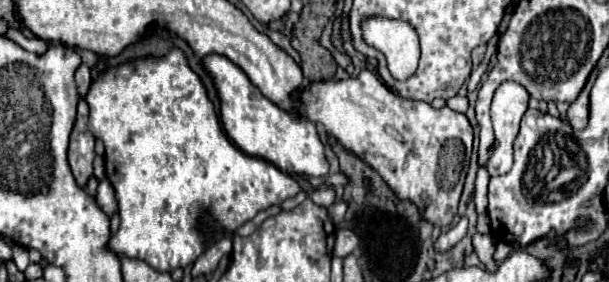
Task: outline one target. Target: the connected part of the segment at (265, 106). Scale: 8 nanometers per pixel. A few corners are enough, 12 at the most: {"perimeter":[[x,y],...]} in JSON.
{"perimeter":[[206,55],[226,135],[290,175],[324,177],[310,119],[270,103],[228,57]]}

